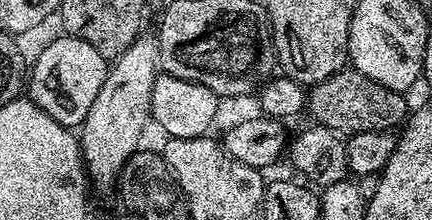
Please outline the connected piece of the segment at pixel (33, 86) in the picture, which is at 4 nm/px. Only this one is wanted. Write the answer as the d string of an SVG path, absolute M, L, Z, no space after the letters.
M61 34L61 37L58 40L51 41L38 54L37 61L31 64L31 71L27 76L28 99L32 100L35 106L39 106L39 110L47 113L52 120L62 124L64 128L76 129L87 118L87 112L94 105L95 98L98 97L99 90L103 87L110 67L110 61L105 60L103 54L99 54L99 50L95 50L95 46L91 46L89 43L83 42L74 36Z

